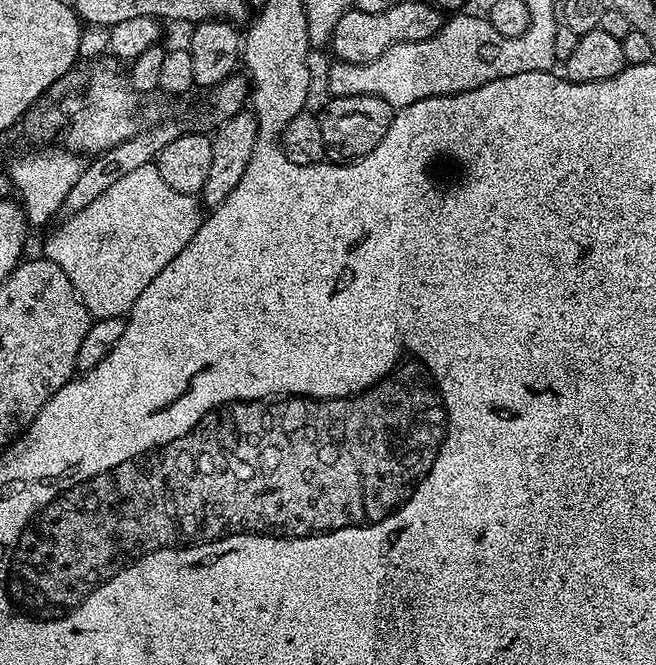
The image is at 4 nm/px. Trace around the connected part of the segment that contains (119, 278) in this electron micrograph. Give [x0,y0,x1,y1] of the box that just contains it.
[42,163,201,320]

